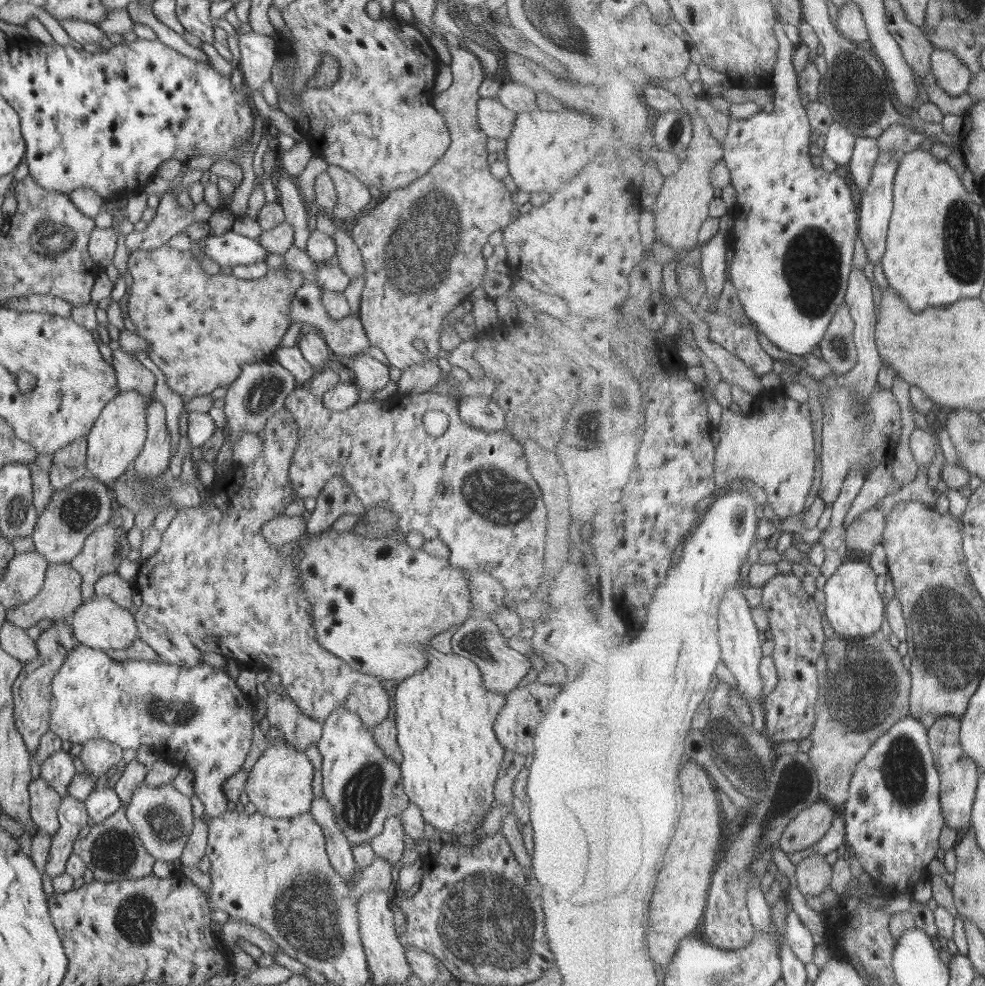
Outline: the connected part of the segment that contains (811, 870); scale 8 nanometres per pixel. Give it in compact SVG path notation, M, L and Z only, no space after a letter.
M822 853L810 854L797 870L798 886L805 896L820 896L834 882L834 864Z

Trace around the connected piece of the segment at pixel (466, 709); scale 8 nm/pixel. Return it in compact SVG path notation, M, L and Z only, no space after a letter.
M430 645L424 650L428 665L399 681L394 694L397 742L403 756L400 764L403 787L410 803L422 811L424 820L446 834L461 837L480 826L496 803L494 785L506 749L496 739L494 721L506 702L484 686L482 673L472 660L440 652Z

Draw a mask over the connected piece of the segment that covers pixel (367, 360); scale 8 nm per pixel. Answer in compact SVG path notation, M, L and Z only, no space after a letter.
M356 354L352 359L354 382L359 390L375 392L386 386L390 380L389 366L368 355Z

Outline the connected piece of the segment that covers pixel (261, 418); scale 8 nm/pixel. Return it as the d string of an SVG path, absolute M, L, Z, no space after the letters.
M270 358L259 362L244 364L239 371L238 378L229 384L225 406L222 408L226 422L230 426L230 446L232 449L240 440L242 432L258 432L264 428L266 420L275 412L284 408L284 401L292 389L298 387L295 376L287 371L280 363Z

